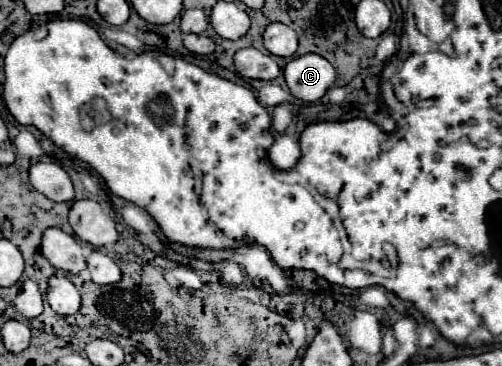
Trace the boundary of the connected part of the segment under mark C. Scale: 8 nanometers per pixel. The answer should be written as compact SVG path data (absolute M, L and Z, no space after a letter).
M305 54L293 58L285 66L283 76L295 98L305 102L315 102L333 86L335 68L323 56Z

